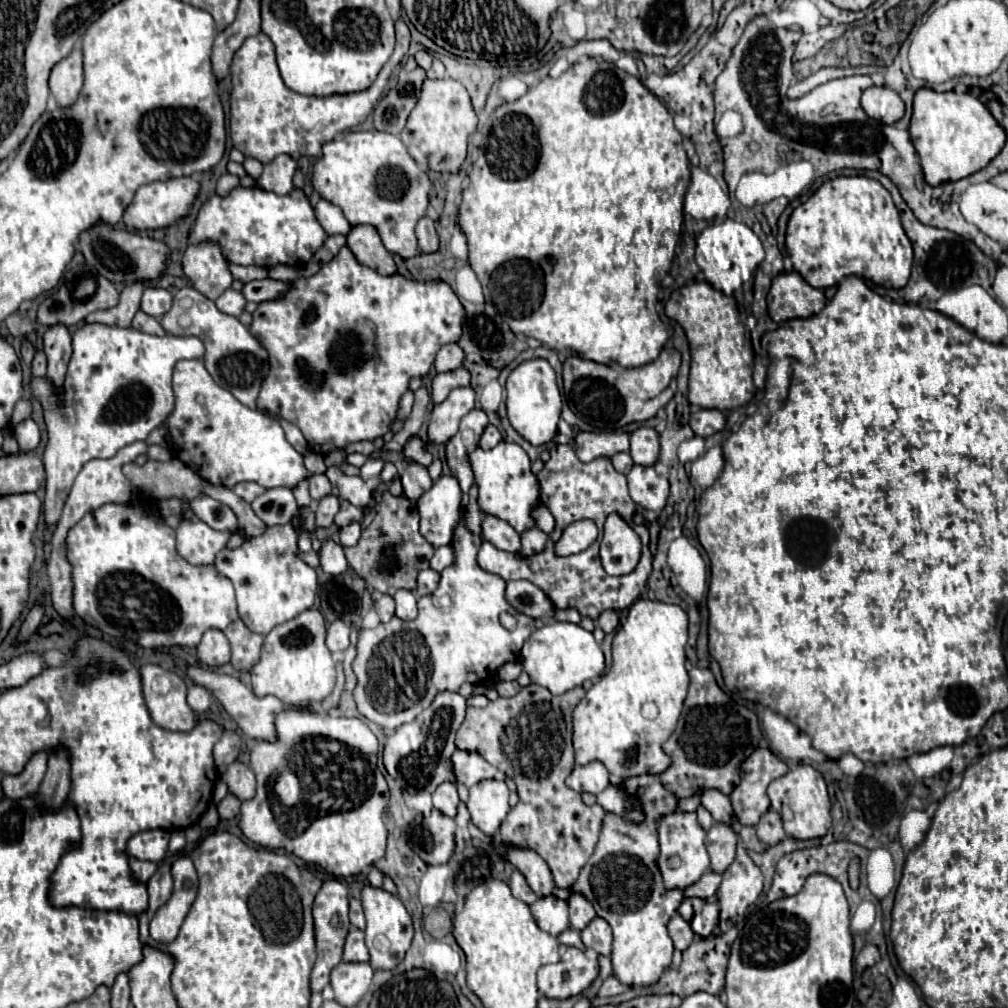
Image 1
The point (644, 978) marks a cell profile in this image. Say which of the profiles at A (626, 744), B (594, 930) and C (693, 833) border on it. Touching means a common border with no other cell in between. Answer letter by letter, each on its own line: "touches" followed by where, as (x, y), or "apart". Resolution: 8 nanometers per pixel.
A: touches (642, 775)
B: touches (611, 929)
C: touches (658, 855)

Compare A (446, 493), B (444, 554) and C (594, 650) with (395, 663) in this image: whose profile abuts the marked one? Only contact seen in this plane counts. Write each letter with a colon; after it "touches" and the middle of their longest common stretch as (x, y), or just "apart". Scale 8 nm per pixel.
A: touches (454, 530)
B: touches (452, 561)
C: touches (523, 644)

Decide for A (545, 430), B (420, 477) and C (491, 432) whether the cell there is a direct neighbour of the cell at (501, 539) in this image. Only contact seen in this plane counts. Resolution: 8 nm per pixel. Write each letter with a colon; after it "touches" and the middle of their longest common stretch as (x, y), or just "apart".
A: apart
B: apart
C: apart

